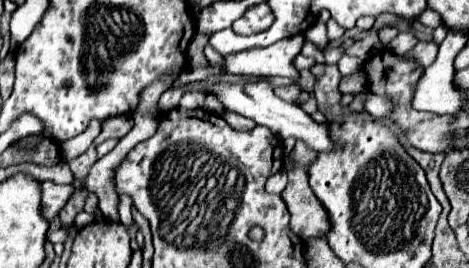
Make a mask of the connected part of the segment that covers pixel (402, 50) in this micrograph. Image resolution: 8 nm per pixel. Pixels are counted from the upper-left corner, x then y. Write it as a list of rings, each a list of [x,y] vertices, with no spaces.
[[[401,34],[399,36],[399,40],[393,40],[391,44],[389,44],[389,48],[393,50],[393,52],[397,52],[397,54],[407,54],[407,52],[411,52],[415,46],[417,46],[417,38],[413,36],[413,34]]]

